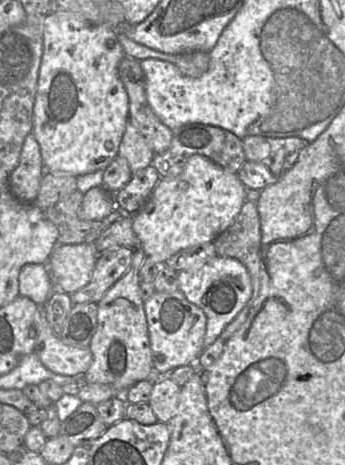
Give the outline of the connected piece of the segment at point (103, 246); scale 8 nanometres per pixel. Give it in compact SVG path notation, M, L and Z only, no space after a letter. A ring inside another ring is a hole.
M133 215L123 216L121 219L111 224L93 242L97 250L101 253L110 248L129 247L137 249L139 242L133 231Z

